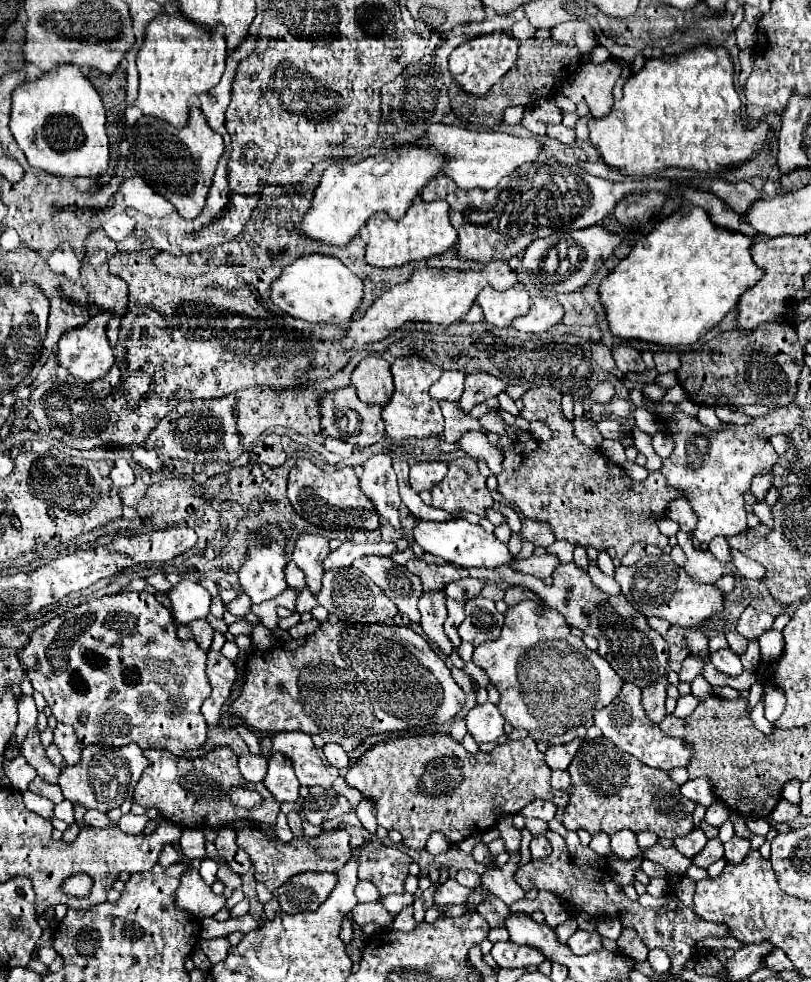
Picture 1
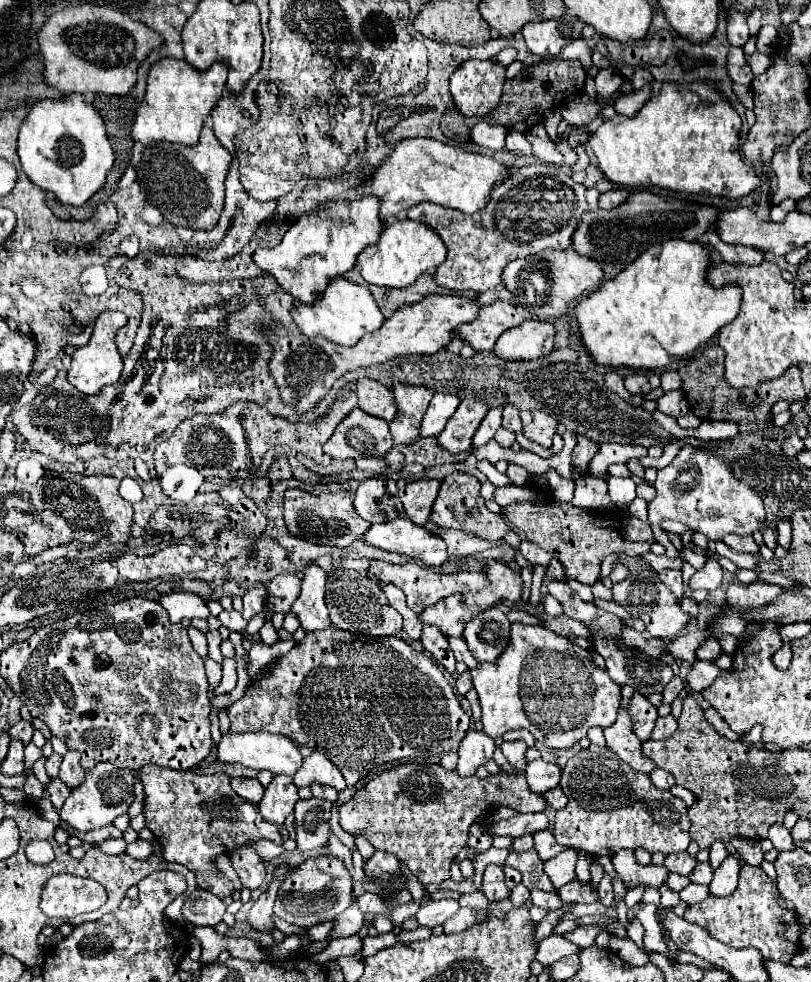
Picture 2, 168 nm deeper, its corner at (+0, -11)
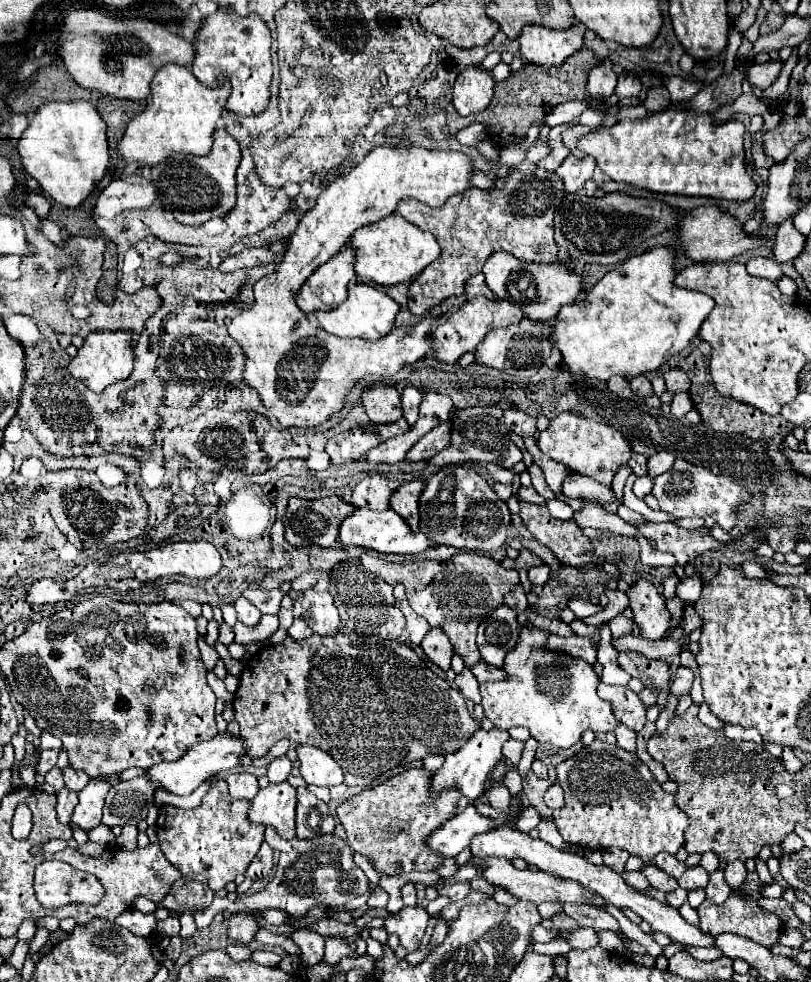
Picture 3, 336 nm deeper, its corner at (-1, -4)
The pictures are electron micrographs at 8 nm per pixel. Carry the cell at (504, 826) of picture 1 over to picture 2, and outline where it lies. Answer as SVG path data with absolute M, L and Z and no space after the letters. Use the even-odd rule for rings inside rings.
M536 850L510 852L510 856L506 858L506 866L512 866L522 874L522 884L528 890L540 888L540 890L546 890L546 892L554 892L554 886L544 872L543 862L536 854Z

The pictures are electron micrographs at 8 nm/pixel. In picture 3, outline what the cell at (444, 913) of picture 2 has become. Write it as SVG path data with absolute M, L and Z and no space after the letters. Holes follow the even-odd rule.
M405 907L399 913L385 919L385 929L399 937L399 945L407 951L415 951L425 935L429 915L423 907Z

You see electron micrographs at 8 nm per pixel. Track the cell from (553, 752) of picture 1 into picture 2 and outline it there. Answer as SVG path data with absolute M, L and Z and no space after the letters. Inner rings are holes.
M534 760L528 762L526 766L526 782L530 788L534 788L534 792L540 794L544 794L550 788L556 788L560 784L560 776L562 776L562 768L558 764Z

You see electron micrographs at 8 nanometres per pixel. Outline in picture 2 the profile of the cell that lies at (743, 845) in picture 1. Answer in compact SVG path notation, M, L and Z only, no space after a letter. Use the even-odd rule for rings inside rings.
M730 854L716 870L714 880L710 882L710 894L712 896L730 896L736 890L738 884L738 872L740 872L740 860Z

